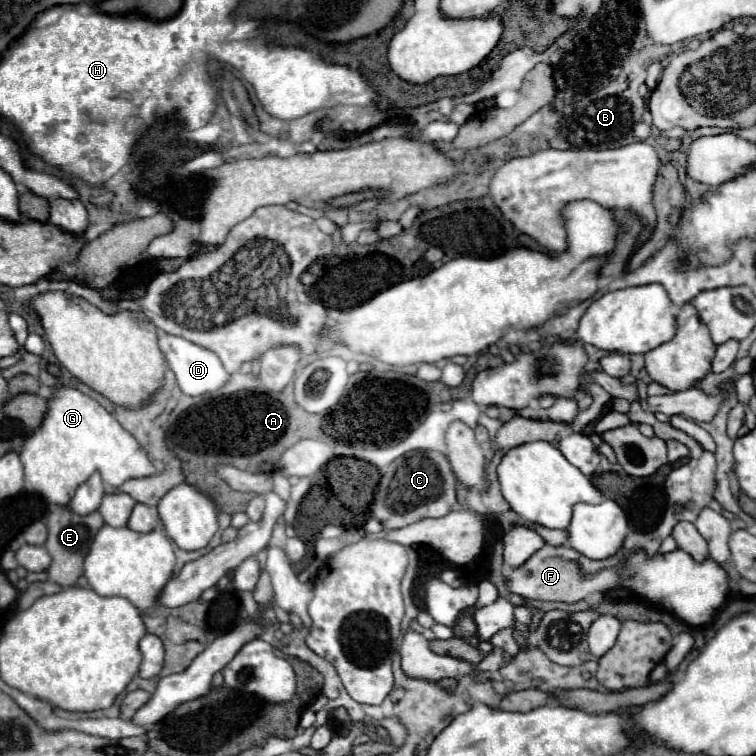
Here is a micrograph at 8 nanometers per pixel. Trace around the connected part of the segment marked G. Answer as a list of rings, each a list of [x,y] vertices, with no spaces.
[[[62,387],[48,401],[48,413],[36,433],[28,437],[20,451],[26,481],[48,503],[68,505],[78,485],[88,481],[94,471],[100,473],[106,487],[120,487],[128,479],[152,477],[162,471],[140,443],[92,397],[72,387]]]

